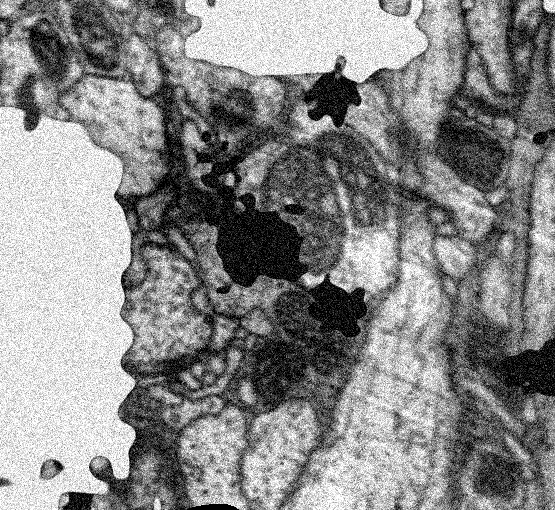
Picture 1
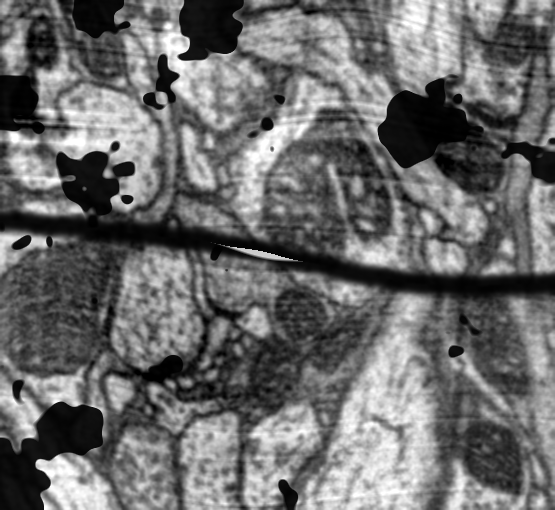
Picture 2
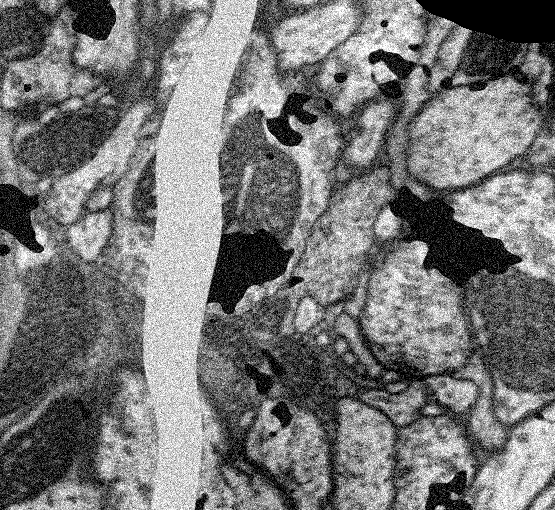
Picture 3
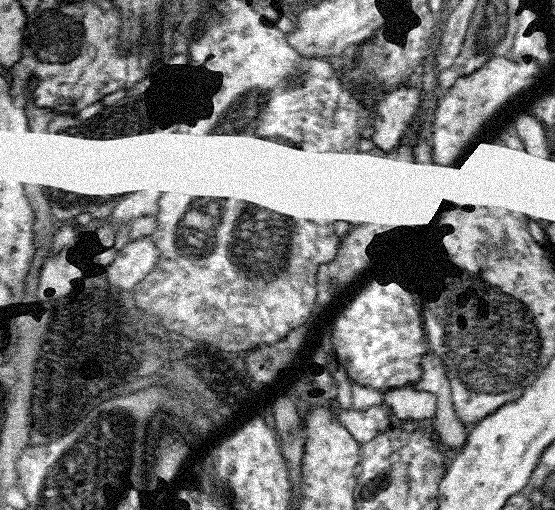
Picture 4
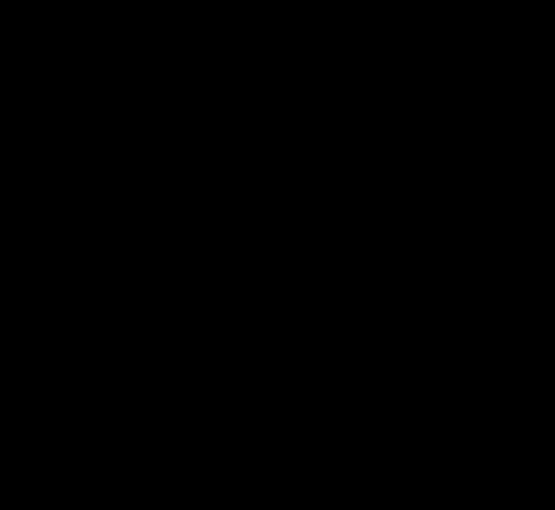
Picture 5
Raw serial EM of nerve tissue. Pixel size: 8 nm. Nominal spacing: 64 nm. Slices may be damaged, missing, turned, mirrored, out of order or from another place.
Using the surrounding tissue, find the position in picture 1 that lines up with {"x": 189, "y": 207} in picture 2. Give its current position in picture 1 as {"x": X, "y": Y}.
{"x": 189, "y": 192}

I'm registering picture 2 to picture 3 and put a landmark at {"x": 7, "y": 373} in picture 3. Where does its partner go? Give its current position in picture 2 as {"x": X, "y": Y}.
{"x": 524, "y": 355}

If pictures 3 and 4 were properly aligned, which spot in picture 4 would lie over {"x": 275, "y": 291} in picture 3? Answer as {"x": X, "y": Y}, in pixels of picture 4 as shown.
{"x": 278, "y": 335}

